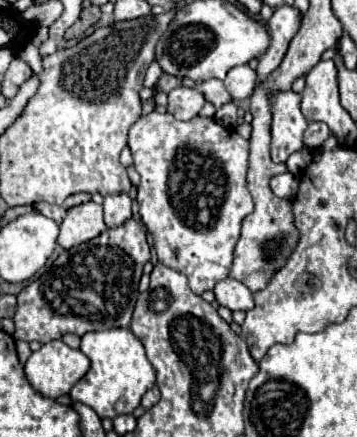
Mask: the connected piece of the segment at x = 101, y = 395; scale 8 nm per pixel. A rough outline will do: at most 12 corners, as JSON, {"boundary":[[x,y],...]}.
{"boundary":[[127,327],[85,333],[91,369],[71,389],[101,419],[133,413],[155,385]]}

